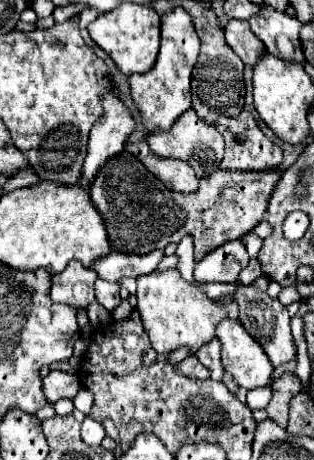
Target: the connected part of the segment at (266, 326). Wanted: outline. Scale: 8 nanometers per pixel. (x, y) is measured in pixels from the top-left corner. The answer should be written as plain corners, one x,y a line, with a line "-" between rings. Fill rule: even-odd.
240,286
238,292
234,294
234,300
240,306
240,322
244,324
248,334
264,348
268,360
274,366
286,364
296,358
296,346
294,346
292,332
290,332
290,316
288,316
288,310
278,300
270,298
264,292
258,292
252,286

